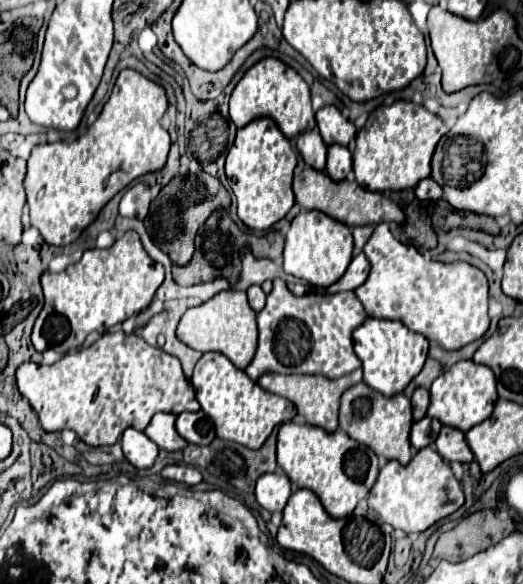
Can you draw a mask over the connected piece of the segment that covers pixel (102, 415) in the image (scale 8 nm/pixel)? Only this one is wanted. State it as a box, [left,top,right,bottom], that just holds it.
[16,331,200,447]

